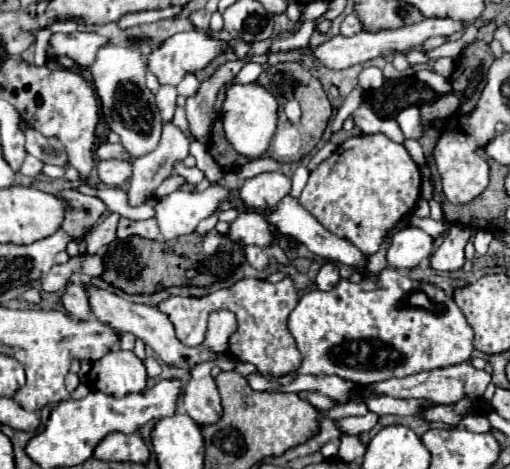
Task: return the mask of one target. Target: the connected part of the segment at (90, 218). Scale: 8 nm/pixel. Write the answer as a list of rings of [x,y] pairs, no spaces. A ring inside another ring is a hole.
[[[77,189],[61,191],[59,197],[63,197],[69,205],[61,229],[67,231],[67,235],[71,237],[81,237],[85,229],[93,227],[99,221],[99,217],[107,211],[107,205],[99,197],[83,195]]]

